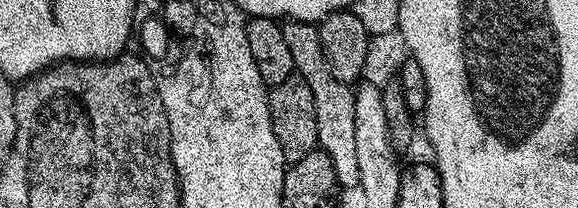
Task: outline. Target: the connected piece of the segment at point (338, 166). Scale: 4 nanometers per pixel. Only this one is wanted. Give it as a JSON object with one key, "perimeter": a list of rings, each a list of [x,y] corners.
{"perimeter":[[[286,19],[281,24],[283,39],[291,50],[291,58],[296,75],[311,86],[311,98],[315,98],[315,122],[317,123],[317,142],[320,151],[331,158],[331,166],[335,166],[335,178],[342,189],[356,189],[361,183],[359,178],[359,161],[355,147],[355,92],[350,85],[339,82],[335,74],[331,74],[331,66],[327,66],[327,58],[323,54],[323,42],[319,38],[317,24],[308,24],[302,20]]]}

